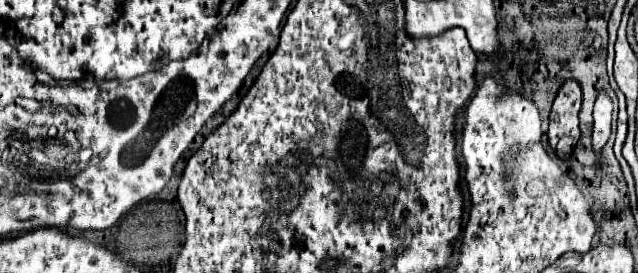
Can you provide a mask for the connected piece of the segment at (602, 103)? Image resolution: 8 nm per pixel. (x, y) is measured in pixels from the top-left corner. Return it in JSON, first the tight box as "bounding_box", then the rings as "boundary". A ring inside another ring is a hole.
{"bounding_box":[591,90,613,154],"boundary":[[[601,90],[595,102],[595,110],[593,110],[593,136],[591,136],[591,148],[597,154],[603,150],[611,134],[611,112],[613,112],[611,100]]]}

